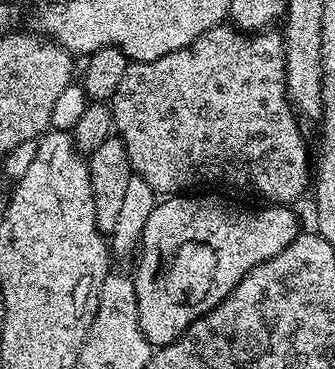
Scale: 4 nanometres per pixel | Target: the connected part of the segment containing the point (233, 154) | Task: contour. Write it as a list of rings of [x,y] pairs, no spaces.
[[[221,24],[215,26],[214,28],[210,28],[207,30],[205,34],[202,36],[198,36],[198,40],[194,40],[189,46],[186,48],[178,48],[178,52],[170,52],[166,56],[158,56],[158,60],[146,60],[145,62],[134,62],[129,61],[128,67],[126,68],[126,72],[122,76],[122,84],[118,84],[118,88],[114,92],[112,98],[110,99],[110,105],[112,108],[112,120],[114,123],[114,130],[118,137],[122,140],[122,144],[126,148],[126,152],[128,153],[128,159],[130,160],[130,164],[132,165],[133,175],[137,178],[141,178],[142,180],[146,180],[146,184],[150,184],[150,188],[156,195],[158,196],[180,196],[185,192],[192,192],[195,186],[229,186],[232,190],[240,190],[244,186],[244,182],[249,182],[250,185],[253,186],[254,189],[257,190],[258,193],[264,197],[263,201],[268,204],[296,204],[292,202],[296,202],[300,197],[304,194],[304,189],[309,189],[310,186],[310,158],[308,162],[308,146],[304,143],[304,134],[300,131],[301,123],[298,121],[298,115],[295,110],[292,109],[289,101],[288,101],[288,89],[286,88],[286,84],[284,81],[286,80],[286,68],[284,67],[284,39],[281,37],[279,33],[275,34],[275,29],[268,28],[263,32],[241,32],[236,26],[232,24]]]

